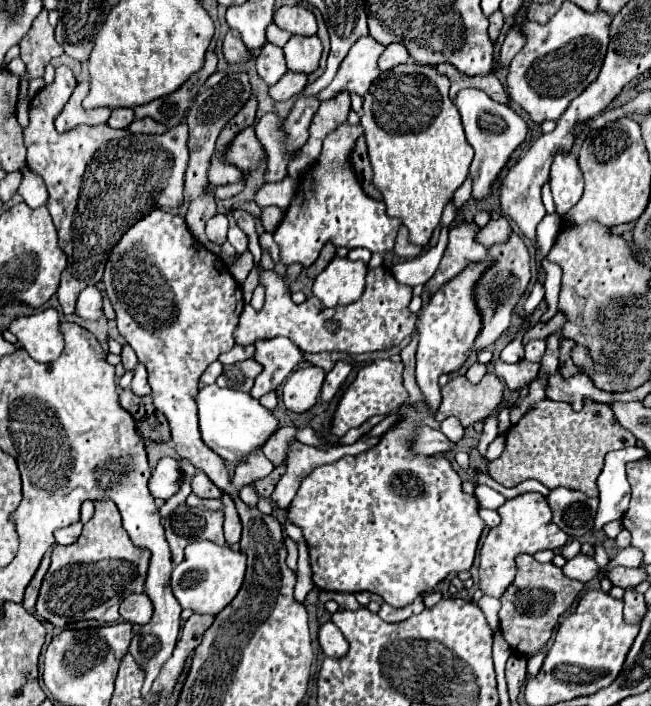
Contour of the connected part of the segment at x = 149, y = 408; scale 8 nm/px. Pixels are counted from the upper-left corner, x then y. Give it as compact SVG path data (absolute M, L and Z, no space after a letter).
M128 388L120 390L120 406L132 414L136 420L136 432L140 438L152 442L168 442L170 440L170 426L166 416L154 406L152 396L134 396Z

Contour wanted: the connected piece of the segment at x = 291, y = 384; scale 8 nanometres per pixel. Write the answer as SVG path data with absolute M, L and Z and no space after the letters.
M318 366L296 368L284 380L284 404L286 404L286 408L292 412L310 410L318 400L324 376L326 376L326 372Z

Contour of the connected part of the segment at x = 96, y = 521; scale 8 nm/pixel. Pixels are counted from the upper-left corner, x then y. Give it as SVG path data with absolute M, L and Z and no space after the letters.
M94 500L94 514L84 524L80 538L70 546L54 546L52 564L42 580L36 600L36 616L58 628L80 620L116 622L118 604L134 592L144 590L150 552L134 548L122 528L120 512L112 500Z

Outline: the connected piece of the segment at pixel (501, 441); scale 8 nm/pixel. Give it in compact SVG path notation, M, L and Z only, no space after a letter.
M498 436L489 446L486 453L486 459L488 461L495 460L502 454L505 448L505 438Z

